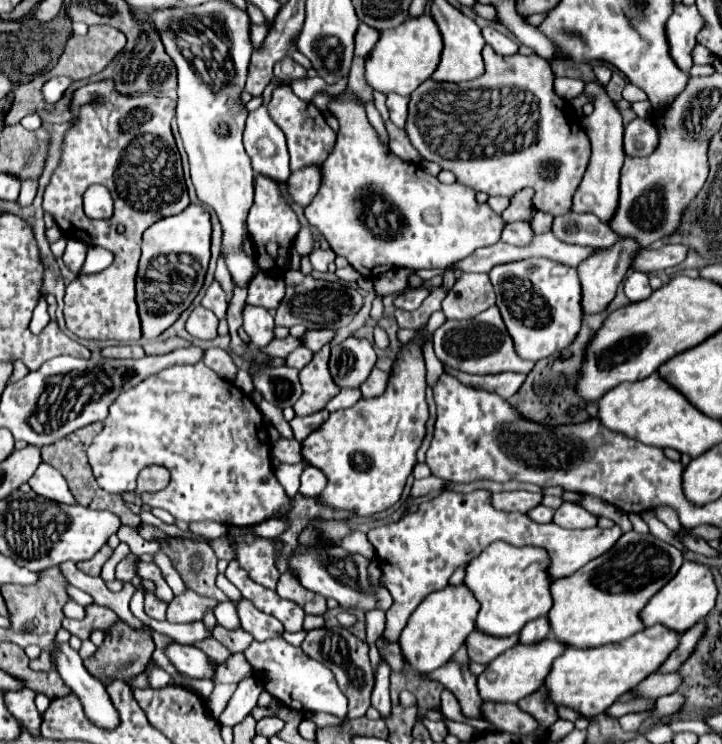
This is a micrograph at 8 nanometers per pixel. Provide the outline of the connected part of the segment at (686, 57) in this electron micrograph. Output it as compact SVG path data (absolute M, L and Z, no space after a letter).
M677 4L675 12L665 24L665 34L667 34L667 44L671 58L675 60L677 68L683 72L689 72L691 68L691 50L695 46L695 36L699 34L703 26L703 18L697 12L697 6L685 6Z

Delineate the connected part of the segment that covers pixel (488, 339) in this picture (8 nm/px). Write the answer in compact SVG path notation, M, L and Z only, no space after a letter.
M497 306L487 308L485 312L471 320L445 320L445 324L441 324L433 332L433 350L445 366L469 374L499 374L499 372L529 374L531 368L535 366L533 362L523 360L515 354L513 340L505 330Z

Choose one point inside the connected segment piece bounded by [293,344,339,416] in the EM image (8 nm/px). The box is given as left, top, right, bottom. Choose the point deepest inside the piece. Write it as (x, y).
(318, 388)

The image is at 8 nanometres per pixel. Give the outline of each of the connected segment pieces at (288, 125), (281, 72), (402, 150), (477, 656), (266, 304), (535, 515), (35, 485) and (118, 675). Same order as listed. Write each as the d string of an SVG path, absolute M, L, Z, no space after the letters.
M279 86L273 90L273 98L267 106L271 120L283 130L287 136L287 148L291 156L291 172L297 172L307 166L321 166L323 160L331 154L331 148L335 146L335 132L325 122L321 110L317 110L313 104L299 100L289 86Z
M285 56L283 60L279 60L275 64L275 78L279 80L285 80L285 78L305 78L305 68L295 64L289 56Z
M387 122L387 132L389 132L389 148L395 156L399 156L401 160L407 160L411 164L419 164L421 162L421 156L417 152L417 148L411 144L409 136L405 130L401 128L395 128L395 124Z
M473 630L467 636L467 652L469 652L469 660L471 662L479 662L479 664L489 664L493 658L497 658L501 652L513 648L519 642L519 636L505 636L505 638L495 638L495 636L487 636L483 632Z
M259 272L249 284L247 304L257 304L267 310L275 310L285 296L285 282L281 276Z
M539 504L539 508L533 508L527 516L529 516L531 520L535 520L535 522L551 522L553 516L555 516L555 510Z
M39 464L35 474L29 480L29 486L43 498L55 500L59 504L77 504L71 496L67 480L61 476L59 470L51 468L49 464Z
M117 620L105 634L103 644L97 648L97 652L83 660L85 668L101 682L105 682L107 678L115 678L115 680L129 680L131 676L139 674L145 670L145 666L151 660L151 654L155 650L153 644L153 630L151 626L143 626L143 628L131 628L125 620Z

